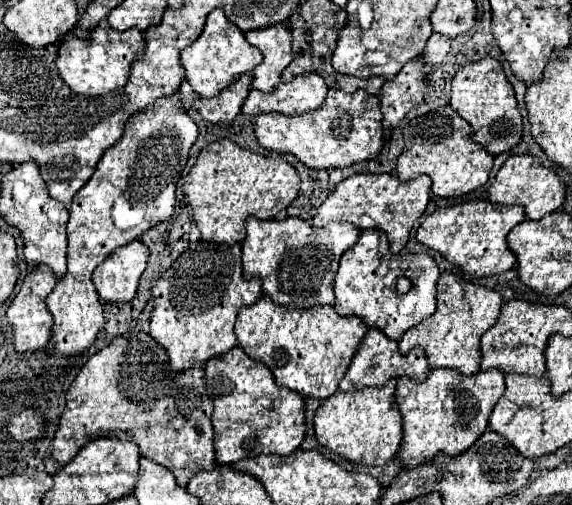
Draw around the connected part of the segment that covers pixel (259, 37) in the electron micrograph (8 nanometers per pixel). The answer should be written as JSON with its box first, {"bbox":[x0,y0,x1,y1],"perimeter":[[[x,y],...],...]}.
{"bbox":[246,24,292,92],"perimeter":[[[276,24],[262,30],[252,30],[246,32],[246,40],[264,56],[264,60],[254,68],[252,88],[272,92],[280,82],[282,70],[292,62],[290,28],[286,24]]]}

